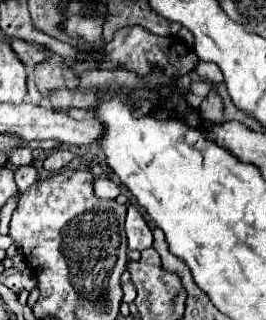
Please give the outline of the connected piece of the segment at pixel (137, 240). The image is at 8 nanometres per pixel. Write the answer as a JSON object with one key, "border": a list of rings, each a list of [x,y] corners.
{"border":[[[129,206],[129,210],[127,210],[125,232],[127,232],[127,238],[129,238],[129,250],[141,252],[145,248],[151,248],[151,244],[153,244],[151,228],[135,206]]]}

